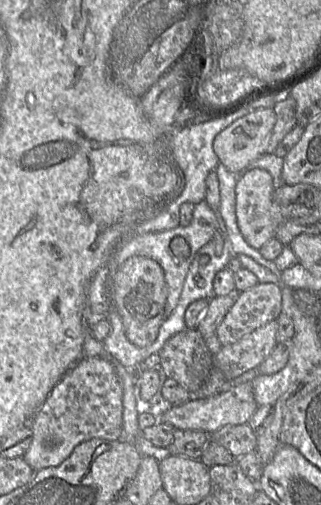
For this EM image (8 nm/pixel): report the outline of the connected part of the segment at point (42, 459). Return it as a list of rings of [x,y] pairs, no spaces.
[[[100,357],[79,360],[54,387],[31,420],[31,428],[33,439],[23,457],[35,471],[60,465],[82,442],[93,438],[119,439],[123,429],[123,392],[113,365]]]

